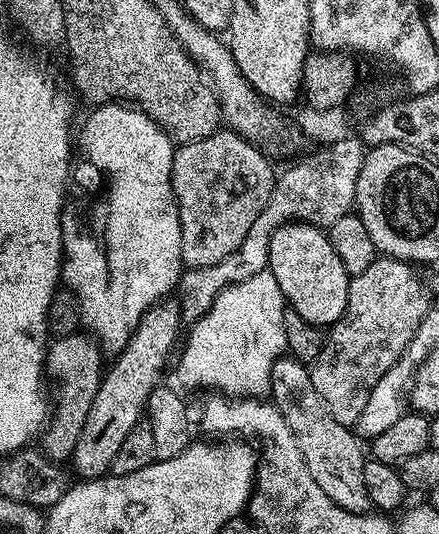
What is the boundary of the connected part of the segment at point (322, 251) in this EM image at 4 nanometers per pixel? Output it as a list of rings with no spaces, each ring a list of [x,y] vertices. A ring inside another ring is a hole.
[[[289,223],[278,227],[270,239],[267,272],[278,279],[280,295],[287,308],[298,311],[311,325],[331,327],[346,311],[350,278],[321,226]]]

